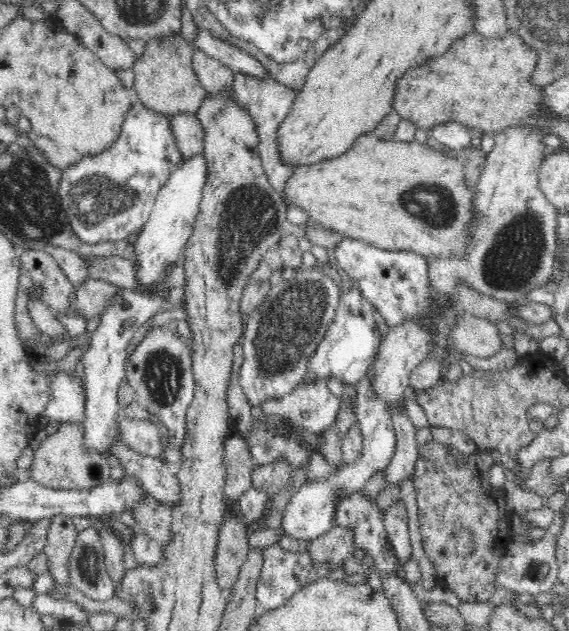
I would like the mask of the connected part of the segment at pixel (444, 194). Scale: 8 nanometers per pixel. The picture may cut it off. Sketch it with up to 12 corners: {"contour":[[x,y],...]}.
{"contour":[[358,136],[286,203],[386,251],[462,257],[475,188],[426,143]]}

